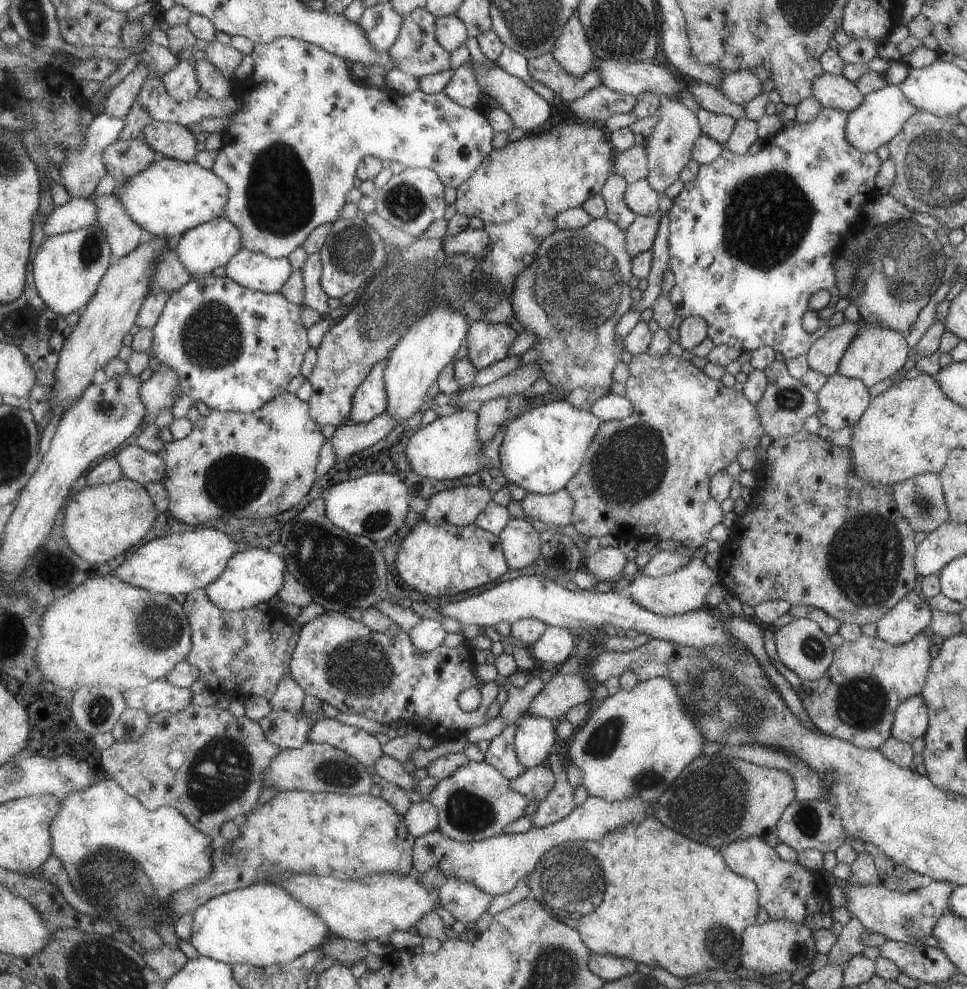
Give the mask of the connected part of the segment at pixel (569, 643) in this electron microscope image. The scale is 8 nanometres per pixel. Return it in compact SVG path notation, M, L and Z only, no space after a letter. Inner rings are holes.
M548 626L545 634L529 647L532 658L538 664L553 662L559 667L573 650L573 634L565 627Z

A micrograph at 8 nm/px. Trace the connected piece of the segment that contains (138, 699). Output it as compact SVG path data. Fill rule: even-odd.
M165 678L144 687L124 691L123 694L129 707L156 715L165 711L181 712L189 707L194 690L191 687L175 686Z

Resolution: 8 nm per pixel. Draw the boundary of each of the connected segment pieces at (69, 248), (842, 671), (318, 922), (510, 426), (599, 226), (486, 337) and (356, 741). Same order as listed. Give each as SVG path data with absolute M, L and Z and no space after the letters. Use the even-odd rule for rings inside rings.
M100 222L91 226L80 228L76 231L69 231L60 235L47 237L37 253L35 262L32 264L36 276L36 285L41 298L47 307L53 312L67 316L71 312L82 312L91 299L96 295L102 278L106 275L109 267L113 264L114 257L107 233Z
M925 629L905 644L888 645L881 639L861 634L857 640L843 641L834 647L832 661L827 670L818 679L802 681L800 684L799 698L814 726L823 734L847 741L856 747L877 749L890 736L898 704L922 691L932 659L930 648L933 644L929 635L931 632Z
M261 882L213 897L193 913L191 944L203 957L254 967L297 960L331 938L327 923L283 885Z
M566 400L551 401L545 405L523 411L504 426L505 434L499 446L499 470L509 483L516 484L527 493L544 495L565 488L567 481L578 472L582 454L595 436L600 420L589 410L579 410Z
M605 217L589 219L578 229L555 230L539 246L535 260L516 279L510 305L525 332L535 335L532 348L539 352L535 360L540 366L540 376L553 389L572 390L587 385L607 387L612 383L611 371L620 361L622 341L617 341L614 328L629 310L629 284L632 258L626 251L626 233Z
M472 322L466 330L466 357L478 372L508 356L509 347L517 333L506 323Z
M332 718L317 720L311 729L309 740L312 743L327 743L344 750L358 758L365 766L375 766L384 755L384 745L381 745L373 734Z

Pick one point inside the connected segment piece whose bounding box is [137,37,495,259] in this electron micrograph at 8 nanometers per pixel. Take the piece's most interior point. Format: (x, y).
(296, 133)

